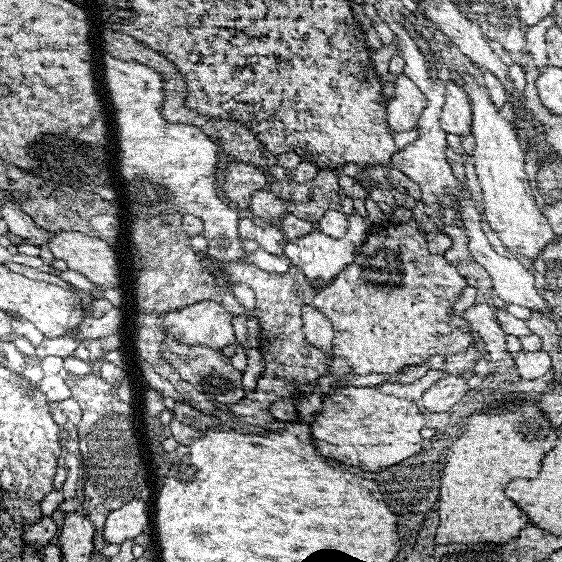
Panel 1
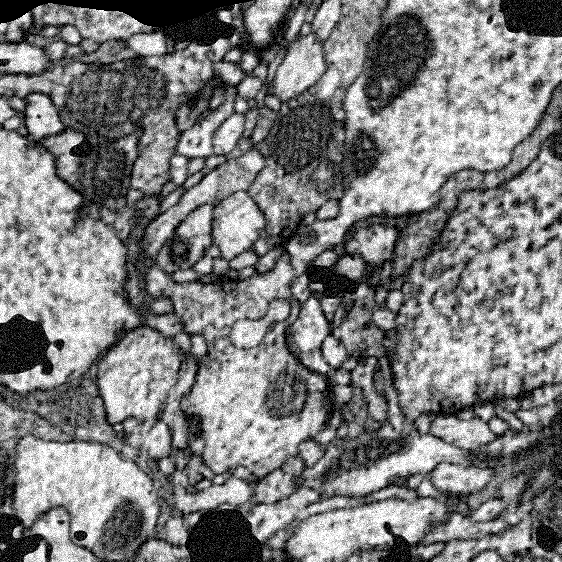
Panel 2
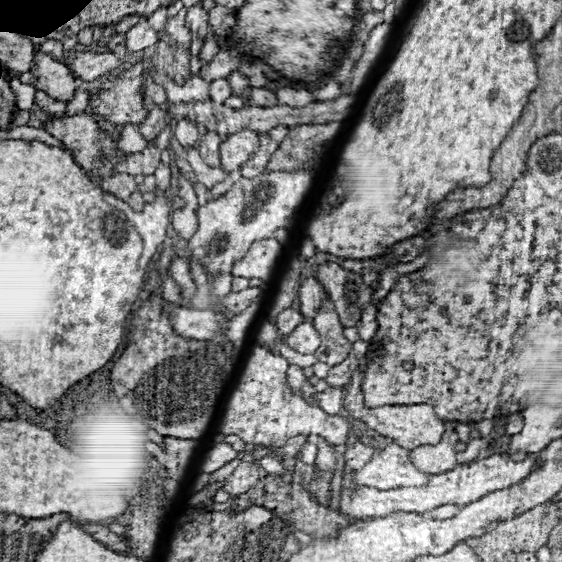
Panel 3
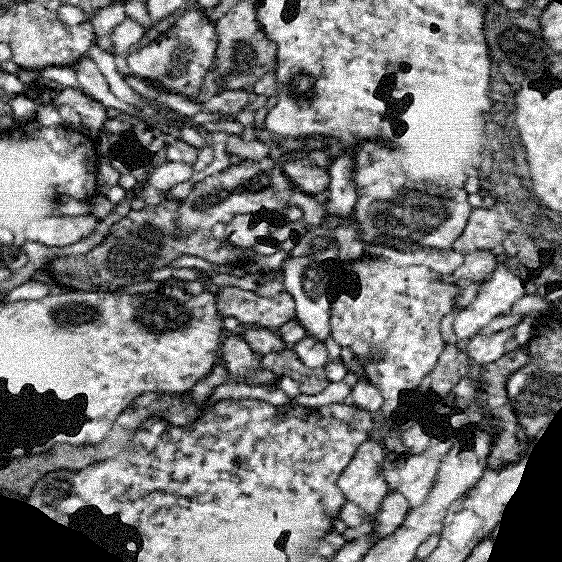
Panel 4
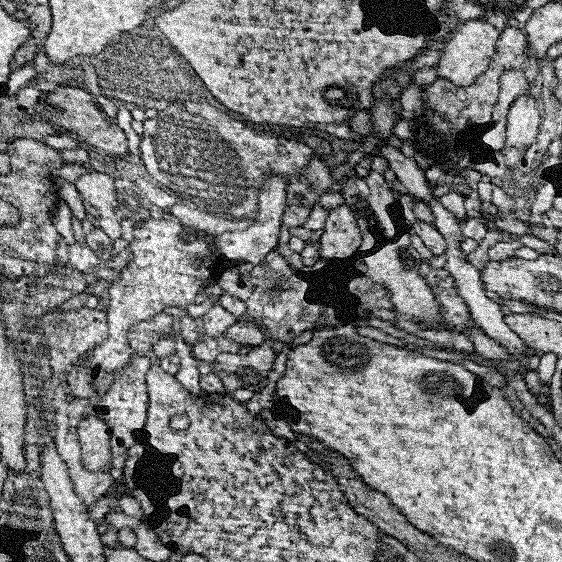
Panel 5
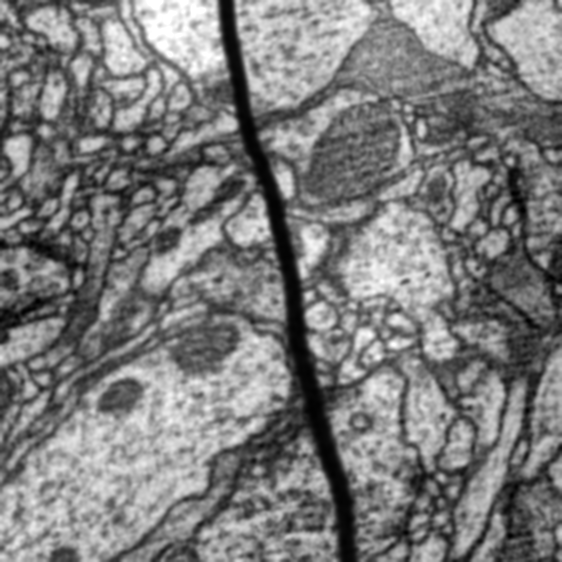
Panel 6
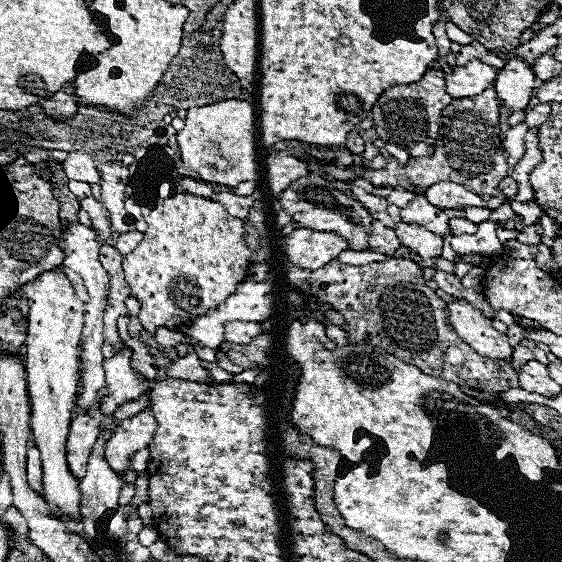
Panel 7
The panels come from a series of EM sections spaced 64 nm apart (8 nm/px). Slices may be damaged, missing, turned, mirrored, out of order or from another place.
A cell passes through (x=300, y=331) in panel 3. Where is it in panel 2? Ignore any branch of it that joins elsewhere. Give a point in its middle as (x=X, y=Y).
(x=335, y=352)

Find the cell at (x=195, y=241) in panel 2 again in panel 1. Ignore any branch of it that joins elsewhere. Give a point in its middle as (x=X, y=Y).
(x=208, y=370)

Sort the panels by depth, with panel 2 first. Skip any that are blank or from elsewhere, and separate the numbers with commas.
2, 1, 7, 4, 3, 6, 5

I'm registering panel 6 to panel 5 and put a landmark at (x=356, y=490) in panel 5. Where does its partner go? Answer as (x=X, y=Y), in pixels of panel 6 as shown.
(x=215, y=489)

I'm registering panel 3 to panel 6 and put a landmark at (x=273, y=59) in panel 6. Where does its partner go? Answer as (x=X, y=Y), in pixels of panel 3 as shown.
(x=71, y=316)

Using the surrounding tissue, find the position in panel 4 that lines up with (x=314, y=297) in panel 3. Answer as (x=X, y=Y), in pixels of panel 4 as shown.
(x=265, y=343)

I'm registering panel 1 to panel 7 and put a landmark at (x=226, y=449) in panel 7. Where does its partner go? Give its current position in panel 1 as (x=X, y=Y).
(x=320, y=98)

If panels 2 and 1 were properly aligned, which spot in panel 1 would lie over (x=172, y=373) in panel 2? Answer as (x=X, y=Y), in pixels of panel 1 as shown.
(x=368, y=405)

